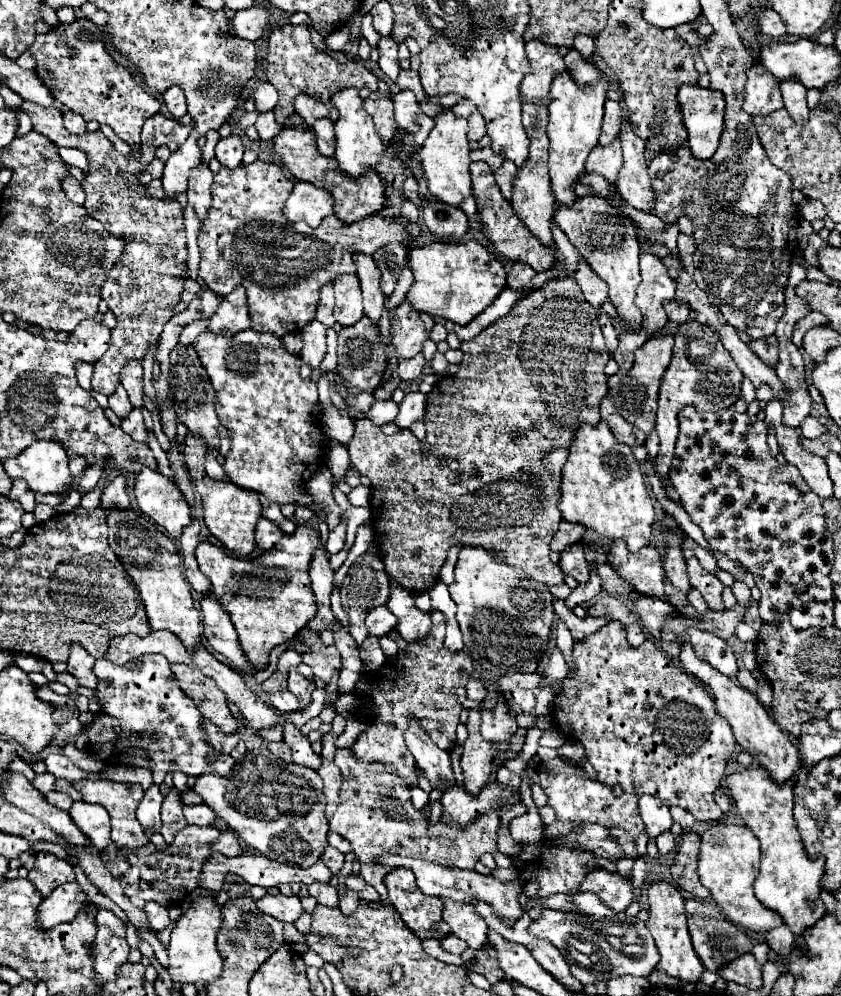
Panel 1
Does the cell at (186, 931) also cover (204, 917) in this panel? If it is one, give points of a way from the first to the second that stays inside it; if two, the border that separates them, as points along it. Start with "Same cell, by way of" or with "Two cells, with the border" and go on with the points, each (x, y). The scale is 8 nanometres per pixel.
Same cell, by way of (192, 924)

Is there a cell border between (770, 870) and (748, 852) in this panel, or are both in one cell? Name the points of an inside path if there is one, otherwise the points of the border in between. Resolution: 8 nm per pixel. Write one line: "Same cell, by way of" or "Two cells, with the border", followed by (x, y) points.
Two cells, with the border (744, 825), (749, 827), (750, 831), (753, 831), (753, 834), (757, 836), (760, 842), (760, 868), (758, 869), (757, 879), (753, 882), (755, 893)

